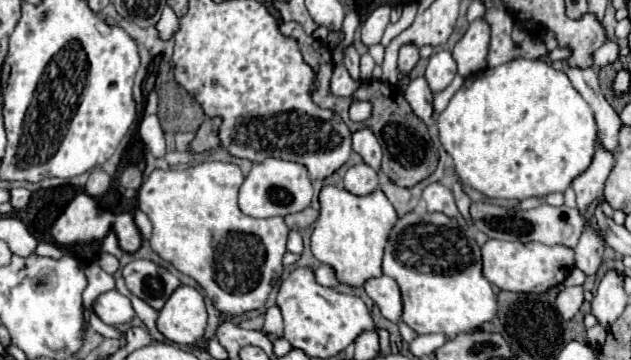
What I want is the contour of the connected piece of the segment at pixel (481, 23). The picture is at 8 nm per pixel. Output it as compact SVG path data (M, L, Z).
M478 18L470 24L468 32L460 38L460 42L452 50L460 76L468 78L486 68L488 44L490 44L490 24L484 18Z

